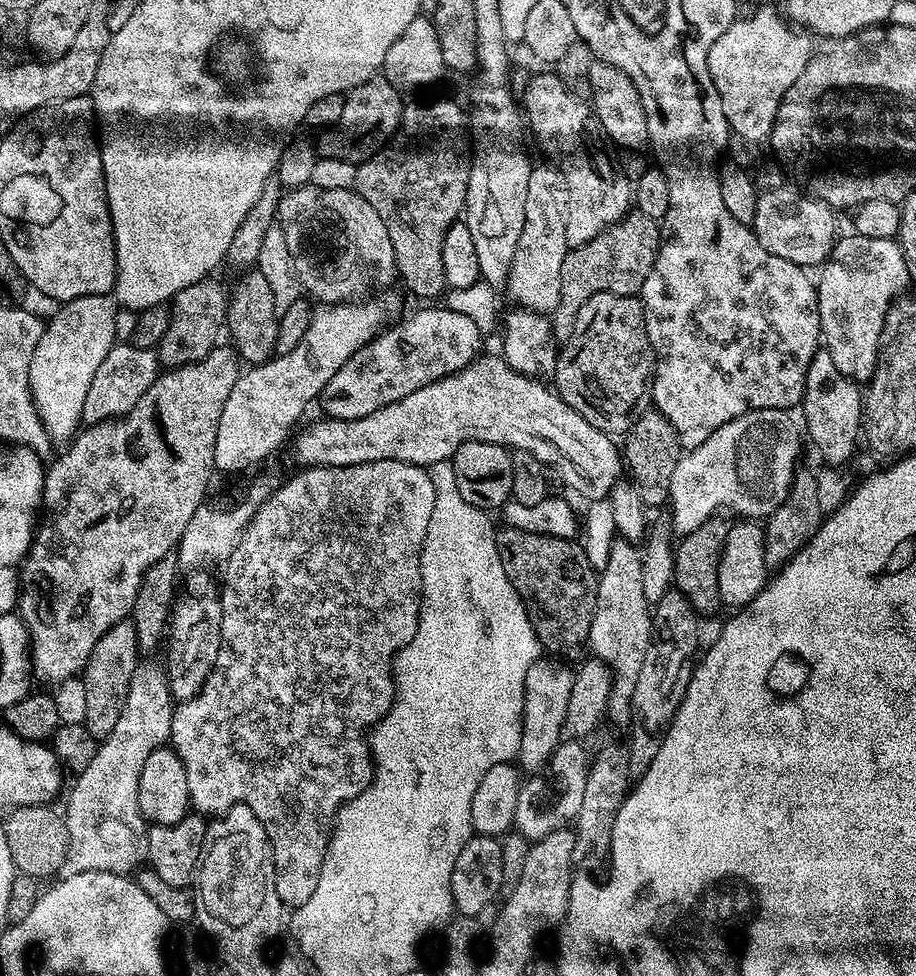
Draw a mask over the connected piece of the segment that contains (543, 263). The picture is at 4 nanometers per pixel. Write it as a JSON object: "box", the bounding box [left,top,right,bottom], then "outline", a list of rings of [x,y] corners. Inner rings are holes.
{"box":[506,162,570,314],"outline":[[[551,162],[543,163],[537,163],[530,170],[530,183],[526,190],[526,222],[522,226],[522,238],[518,238],[518,250],[514,250],[514,262],[510,262],[506,291],[513,305],[532,312],[551,314],[560,301],[562,262],[570,250],[566,242],[570,193],[560,169]]]}

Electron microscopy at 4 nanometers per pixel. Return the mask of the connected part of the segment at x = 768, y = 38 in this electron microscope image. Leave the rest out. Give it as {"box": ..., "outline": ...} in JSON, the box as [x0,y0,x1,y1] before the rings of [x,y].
{"box":[708,8,814,141],"outline":[[[760,8],[749,16],[741,15],[710,46],[708,69],[714,90],[722,98],[722,114],[726,114],[729,129],[744,140],[767,141],[771,137],[778,106],[790,86],[798,82],[798,74],[806,70],[814,51],[813,33],[793,26],[776,12]]]}

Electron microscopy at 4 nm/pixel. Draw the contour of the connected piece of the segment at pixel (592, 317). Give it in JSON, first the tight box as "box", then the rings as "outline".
{"box":[554,292,656,438],"outline":[[[603,292],[594,294],[578,310],[570,338],[563,341],[556,358],[554,388],[590,426],[620,438],[650,408],[655,370],[656,355],[646,334],[639,295]]]}

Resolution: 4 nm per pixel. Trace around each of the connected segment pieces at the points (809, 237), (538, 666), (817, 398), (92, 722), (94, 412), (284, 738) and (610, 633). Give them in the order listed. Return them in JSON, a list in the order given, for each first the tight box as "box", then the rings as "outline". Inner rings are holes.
[{"box":[750,186,838,266],"outline":[[[791,186],[760,192],[756,197],[756,209],[750,227],[758,242],[762,242],[762,246],[766,246],[770,254],[801,266],[820,266],[832,255],[832,247],[838,239],[837,213],[825,200],[818,200],[811,194],[801,192]]]},{"box":[519,656,575,774],"outline":[[[542,656],[527,671],[524,687],[523,732],[519,740],[519,767],[528,774],[541,771],[560,744],[575,671],[563,659]]]},{"box":[802,350,864,466],"outline":[[[817,350],[806,370],[803,408],[802,424],[807,439],[808,436],[812,439],[813,446],[820,451],[824,462],[832,466],[844,466],[856,452],[856,439],[859,441],[862,436],[864,397],[861,385],[834,366],[834,358],[830,358],[827,350]]]},{"box":[82,618,141,738],"outline":[[[130,618],[112,626],[106,634],[102,634],[102,638],[98,640],[98,646],[94,646],[82,673],[86,686],[86,718],[83,725],[90,730],[92,736],[97,738],[108,736],[110,730],[114,730],[114,725],[118,723],[118,718],[122,718],[122,706],[126,706],[126,694],[130,694],[130,678],[134,678],[134,670],[141,659],[138,638],[134,634],[134,622]]]},{"box":[83,342,161,424],"outline":[[[128,342],[113,344],[110,354],[102,358],[102,366],[98,366],[98,371],[94,373],[94,382],[90,382],[90,391],[86,393],[83,423],[97,424],[103,420],[127,416],[129,410],[138,402],[138,398],[142,398],[142,394],[150,390],[150,386],[161,372],[160,357],[153,349],[137,348]]]},{"box":[170,460,434,910],"outline":[[[379,460],[378,462],[366,462],[365,464],[355,464],[354,466],[308,466],[297,476],[292,476],[288,481],[281,483],[276,491],[268,495],[268,501],[263,504],[254,514],[254,518],[248,523],[244,530],[244,536],[238,542],[238,546],[230,554],[226,561],[228,573],[225,574],[224,589],[219,589],[218,595],[222,606],[222,622],[220,623],[220,653],[216,659],[216,664],[212,668],[212,673],[206,678],[204,685],[200,687],[200,692],[194,698],[179,701],[175,705],[172,713],[172,735],[170,737],[171,747],[175,748],[176,753],[182,758],[182,766],[186,766],[186,786],[190,786],[190,804],[197,813],[203,814],[208,818],[215,818],[227,808],[233,808],[235,804],[245,804],[254,810],[254,814],[262,822],[266,834],[272,843],[272,853],[274,854],[274,870],[276,871],[276,889],[278,898],[289,909],[295,910],[306,903],[314,894],[314,890],[320,881],[320,871],[324,865],[324,859],[328,853],[328,844],[332,841],[332,830],[336,823],[336,814],[341,806],[347,804],[352,797],[360,793],[360,789],[367,785],[372,778],[374,771],[372,766],[372,749],[370,747],[370,729],[384,717],[392,706],[396,698],[396,683],[392,681],[392,661],[396,659],[396,654],[414,638],[418,630],[420,621],[420,551],[424,548],[426,538],[426,526],[430,526],[430,513],[434,510],[434,482],[430,482],[428,468],[419,464],[402,462],[401,460]]]},{"box":[587,538,653,725],"outline":[[[616,538],[610,546],[609,561],[598,572],[596,609],[590,622],[587,642],[591,655],[607,664],[612,673],[607,719],[624,725],[632,719],[634,682],[638,682],[638,670],[642,670],[648,643],[652,641],[653,609],[642,588],[641,553],[641,549],[633,541],[623,538]]]}]

